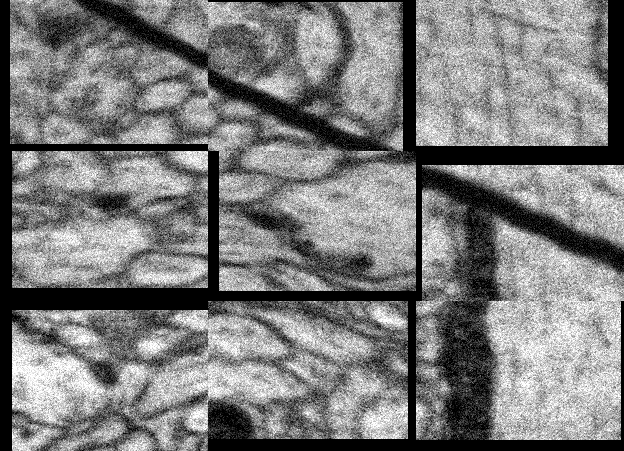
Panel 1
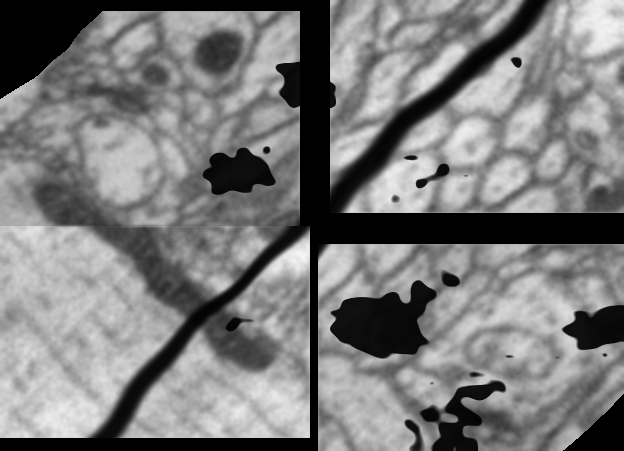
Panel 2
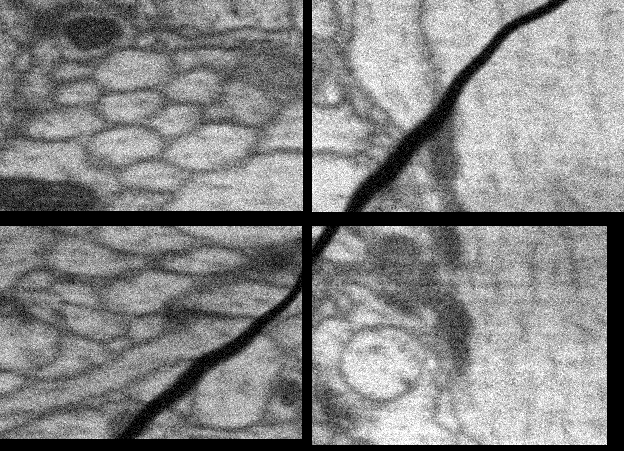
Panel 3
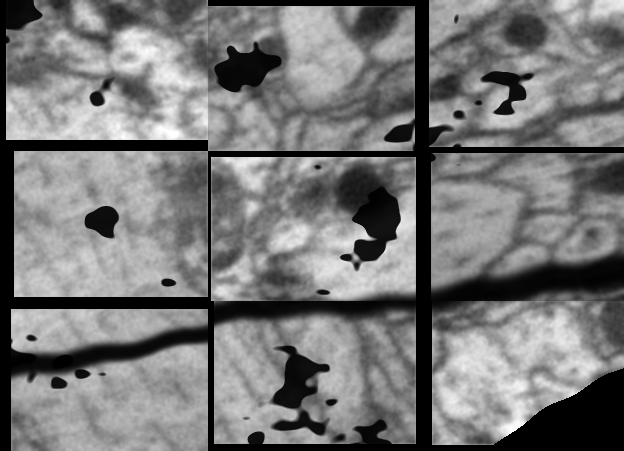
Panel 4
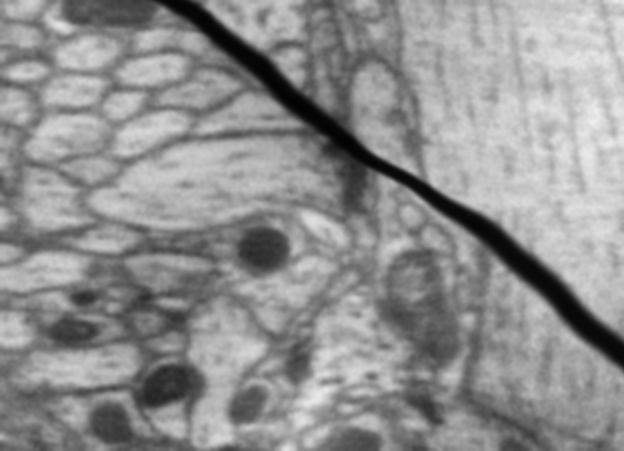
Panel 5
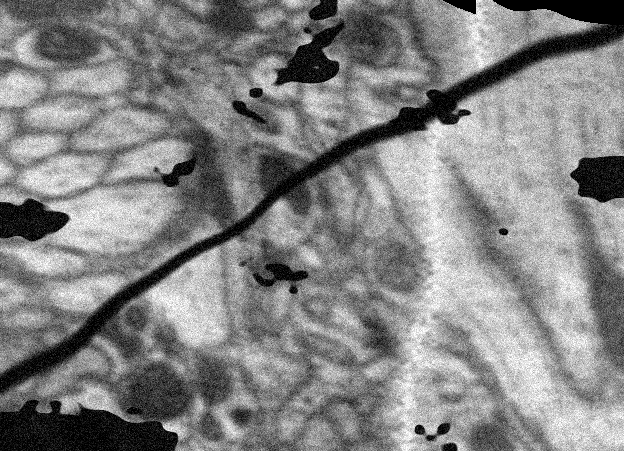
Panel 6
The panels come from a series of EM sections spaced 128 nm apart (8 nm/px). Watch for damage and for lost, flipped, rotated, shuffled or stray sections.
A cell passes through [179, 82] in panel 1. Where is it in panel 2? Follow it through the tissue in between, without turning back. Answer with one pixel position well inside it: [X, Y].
[547, 167]

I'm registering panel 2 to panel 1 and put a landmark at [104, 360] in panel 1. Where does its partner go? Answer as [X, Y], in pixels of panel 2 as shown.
[425, 0]

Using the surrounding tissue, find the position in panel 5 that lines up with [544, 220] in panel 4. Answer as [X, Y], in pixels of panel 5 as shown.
[115, 172]

